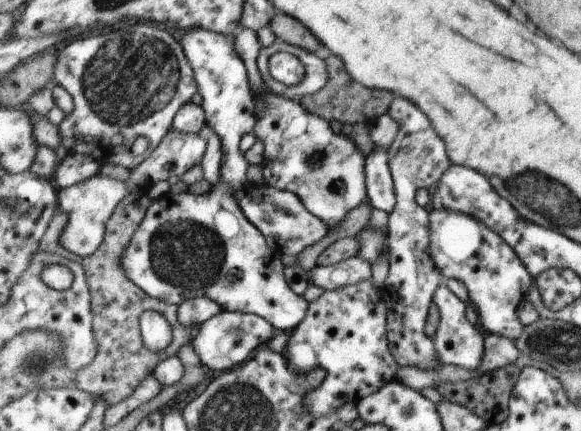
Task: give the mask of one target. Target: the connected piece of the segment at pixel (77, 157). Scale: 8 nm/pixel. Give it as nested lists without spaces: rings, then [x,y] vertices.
[[[69,153],[60,163],[54,180],[60,189],[73,187],[86,179],[93,179],[101,171],[101,161],[88,153]]]

